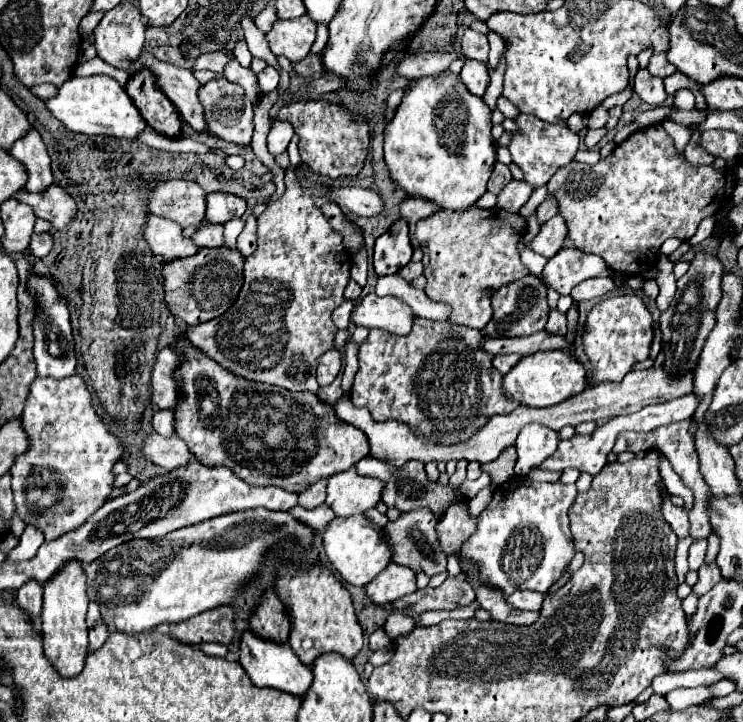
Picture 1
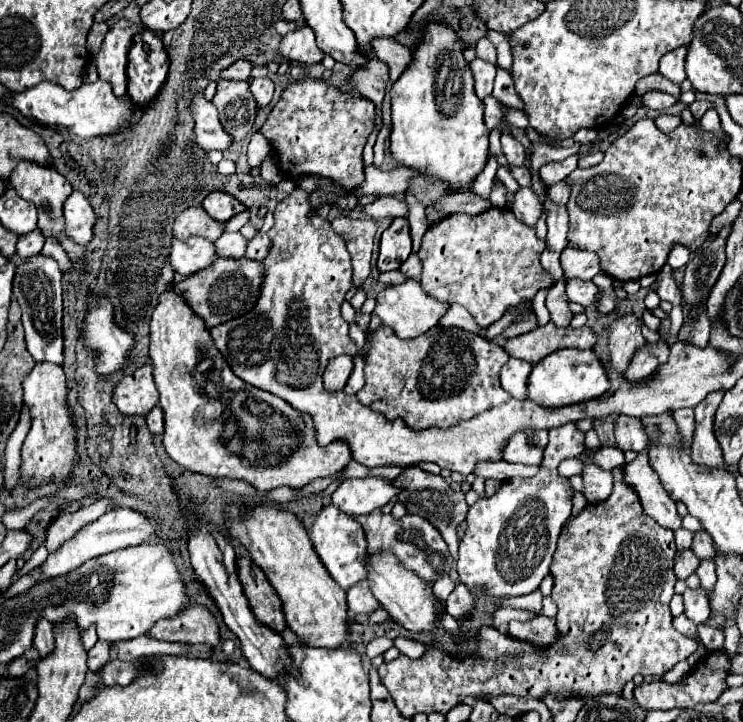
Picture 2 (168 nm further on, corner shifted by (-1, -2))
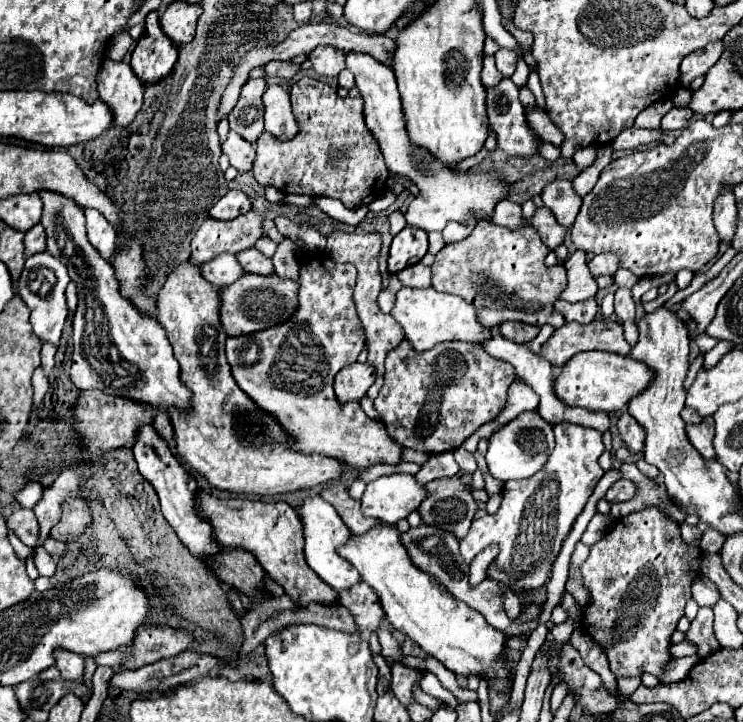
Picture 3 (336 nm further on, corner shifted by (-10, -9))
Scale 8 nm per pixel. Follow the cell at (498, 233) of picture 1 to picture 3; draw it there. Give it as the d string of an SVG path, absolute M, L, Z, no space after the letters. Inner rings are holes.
M480 220L472 234L460 242L446 244L432 264L432 288L436 292L456 294L462 296L466 302L470 302L476 308L478 320L486 328L496 328L502 322L526 322L532 326L544 326L550 324L554 328L560 328L566 320L562 314L554 312L552 304L560 298L560 294L566 290L566 268L564 266L552 266L548 268L544 264L544 258L548 256L550 248L538 238L538 232L526 224L516 230L510 230L506 226L498 226L488 220Z

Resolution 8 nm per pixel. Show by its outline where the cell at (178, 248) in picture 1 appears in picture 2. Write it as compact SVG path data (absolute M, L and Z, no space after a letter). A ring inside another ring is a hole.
M189 237L187 241L173 239L171 265L179 277L189 277L215 261L215 247L203 237Z

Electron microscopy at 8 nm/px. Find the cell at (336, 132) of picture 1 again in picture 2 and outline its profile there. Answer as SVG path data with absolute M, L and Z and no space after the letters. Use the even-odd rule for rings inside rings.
M305 77L291 83L283 93L267 121L259 129L271 143L279 171L285 179L303 175L319 175L333 179L343 189L351 191L365 179L363 149L373 129L375 107L357 91L341 91L327 85L323 79ZM361 141L361 143L359 143Z

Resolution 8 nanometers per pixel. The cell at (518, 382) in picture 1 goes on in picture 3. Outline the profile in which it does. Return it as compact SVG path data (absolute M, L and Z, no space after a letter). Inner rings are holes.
M580 352L570 358L554 382L556 396L568 406L578 406L594 412L616 412L624 408L632 396L642 392L652 380L652 372L642 362L632 362L630 356L610 352Z

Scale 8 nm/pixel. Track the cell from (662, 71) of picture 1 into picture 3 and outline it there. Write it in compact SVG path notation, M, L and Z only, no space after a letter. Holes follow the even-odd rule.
M712 42L708 46L704 46L702 50L688 54L680 64L680 86L688 88L694 78L706 74L706 70L710 70L710 66L714 66L714 62L720 58L720 54L722 54L722 42Z

